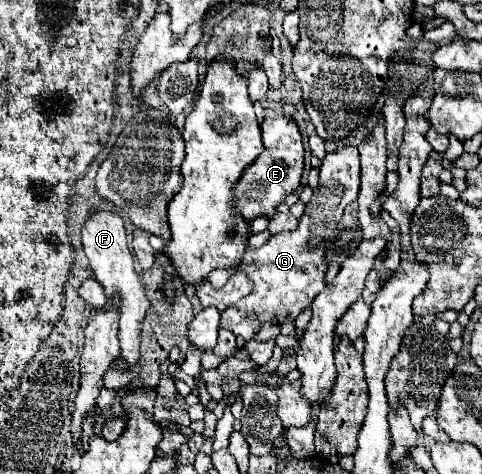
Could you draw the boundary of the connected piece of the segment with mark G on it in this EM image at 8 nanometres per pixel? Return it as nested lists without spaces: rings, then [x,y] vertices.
[[[343,146],[335,152],[329,152],[323,158],[321,172],[319,172],[319,186],[313,190],[311,200],[305,206],[303,216],[299,218],[299,226],[293,232],[283,232],[271,236],[261,248],[247,250],[241,264],[233,270],[213,270],[209,274],[209,282],[215,289],[221,289],[227,280],[243,270],[247,278],[253,282],[251,294],[241,298],[239,302],[231,304],[221,314],[221,328],[231,330],[235,336],[243,340],[253,338],[263,324],[285,324],[293,322],[303,310],[311,306],[311,300],[323,292],[325,284],[325,248],[327,238],[339,224],[343,216],[343,208],[357,198],[359,192],[359,152],[355,146]]]

